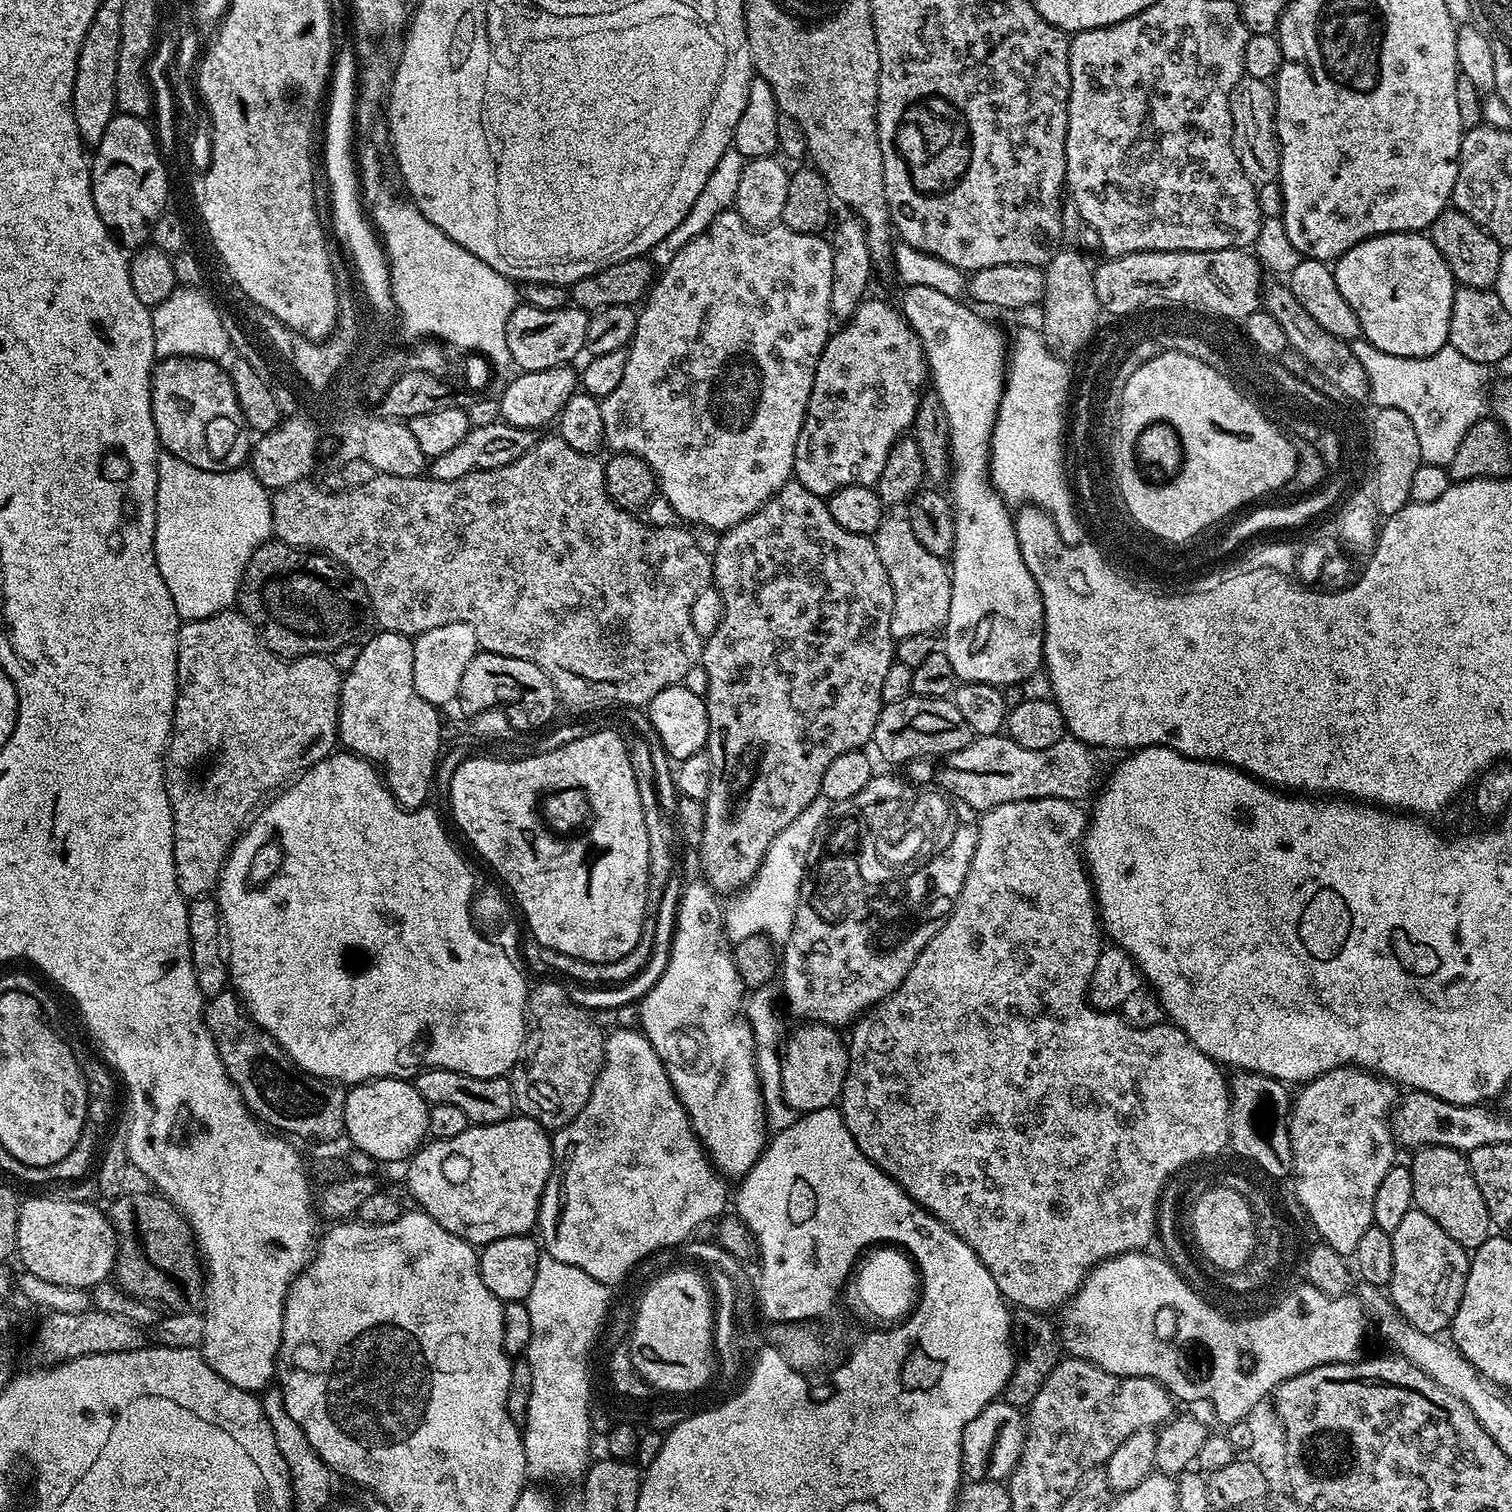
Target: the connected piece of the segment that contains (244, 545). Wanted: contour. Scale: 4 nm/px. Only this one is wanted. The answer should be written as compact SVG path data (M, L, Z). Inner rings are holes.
M167 454L157 459L156 473L156 561L177 614L187 622L229 611L237 603L240 580L254 550L273 535L269 489L251 478L232 480L236 478L226 478L223 472L198 470L190 462Z

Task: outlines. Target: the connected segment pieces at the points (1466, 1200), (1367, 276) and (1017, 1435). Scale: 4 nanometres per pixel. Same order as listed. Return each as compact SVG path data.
M1441 1145L1422 1147L1410 1161L1412 1181L1414 1182L1414 1207L1422 1210L1454 1242L1458 1242L1465 1250L1475 1250L1493 1235L1494 1225L1486 1210L1486 1202L1482 1198L1482 1190L1478 1190L1478 1182L1474 1182L1474 1174L1470 1170L1465 1153Z
M1388 232L1355 244L1335 261L1342 298L1358 314L1363 339L1395 356L1429 356L1448 344L1450 314L1457 290L1452 271L1427 235Z
M1002 1398L986 1405L968 1423L962 1434L963 1475L969 1481L982 1479L1007 1481L1020 1461L1025 1435L1026 1416L1021 1409L1010 1406Z

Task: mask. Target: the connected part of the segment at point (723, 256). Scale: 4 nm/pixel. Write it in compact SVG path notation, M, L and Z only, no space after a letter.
M735 210L718 214L718 218L714 218L714 222L710 222L710 226L698 234L698 238L686 242L686 246L682 246L682 250L678 250L678 254L674 254L672 261L659 273L636 317L632 343L626 349L626 374L622 374L622 382L618 382L618 387L600 400L600 409L605 445L609 449L612 447L611 451L616 454L641 456L656 475L659 495L668 499L669 506L682 519L689 520L684 522L689 525L701 524L704 528L713 528L716 534L722 534L727 528L733 528L757 512L793 475L796 443L804 425L810 390L814 386L814 370L828 341L833 327L831 324L834 324L830 310L830 286L833 282L832 245L823 235L802 234L783 226L757 231Z

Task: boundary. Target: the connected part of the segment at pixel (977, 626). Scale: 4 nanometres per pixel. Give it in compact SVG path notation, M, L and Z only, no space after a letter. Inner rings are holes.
M907 285L903 289L898 307L905 320L916 332L920 345L924 347L924 356L928 360L928 370L930 373L930 384L936 390L941 405L945 408L945 414L949 422L949 446L951 448L951 477L950 503L956 521L956 541L952 547L950 557L950 575L952 577L952 593L950 594L950 614L942 629L942 650L950 658L954 665L954 674L957 681L963 682L986 682L997 686L1007 686L1009 684L1023 685L1024 680L1028 680L1036 671L1041 671L1044 663L1044 603L1040 597L1040 592L1036 589L1036 579L1026 570L1026 562L1022 562L1022 554L1018 546L1016 537L1016 522L1013 513L1008 513L1009 505L1003 496L992 487L990 483L990 449L992 447L992 431L996 429L996 415L1000 410L1000 399L1004 396L1004 382L1006 379L1006 340L1004 336L992 324L987 324L978 313L975 307L967 308L963 304L963 299L955 296L942 294L942 290L934 290L930 286Z

